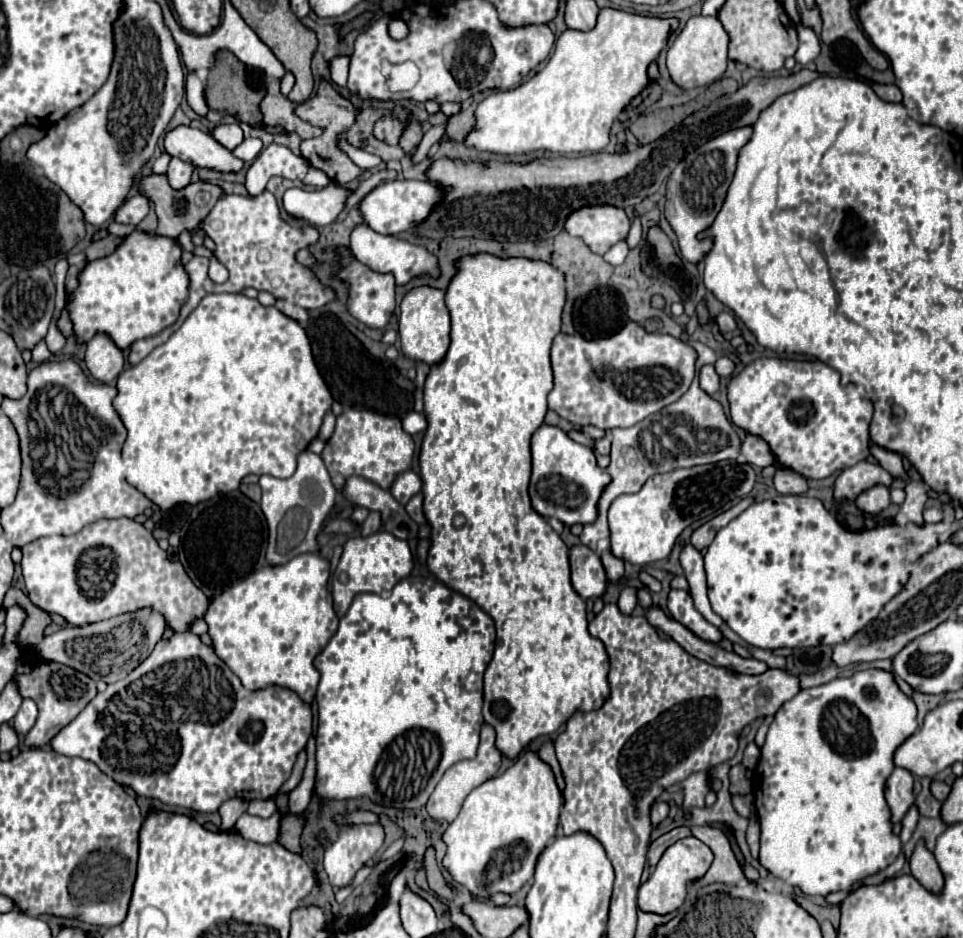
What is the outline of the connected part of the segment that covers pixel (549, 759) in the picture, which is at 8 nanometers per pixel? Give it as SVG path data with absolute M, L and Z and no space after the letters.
M547 741L547 743L543 743L543 745L539 747L539 757L541 757L547 765L551 765L551 769L553 769L553 773L555 773L555 777L557 777L557 785L563 789L563 777L559 777L559 763L557 763L557 759L555 759L553 741Z

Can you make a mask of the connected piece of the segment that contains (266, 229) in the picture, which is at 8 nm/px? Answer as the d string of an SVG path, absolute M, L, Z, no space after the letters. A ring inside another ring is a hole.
M269 145L267 149L263 149L259 153L259 157L253 161L253 165L247 169L247 175L245 175L245 179L247 179L245 185L253 199L241 197L241 195L223 195L219 199L219 203L215 205L215 209L205 219L205 231L215 241L215 245L217 245L215 255L229 269L229 279L223 285L211 283L211 279L207 277L209 259L193 255L193 259L185 265L189 279L191 279L189 299L183 305L177 323L167 327L157 337L135 341L135 345L131 345L131 349L129 349L131 365L137 365L139 361L143 361L143 357L147 357L147 353L151 353L151 349L155 349L155 345L163 345L163 341L167 341L167 337L171 337L171 333L175 329L179 329L179 325L183 325L183 321L193 313L193 309L199 305L199 301L207 293L239 293L245 287L255 287L257 291L269 291L273 297L293 301L295 305L305 307L305 309L323 307L327 301L333 299L333 291L325 291L321 287L321 283L315 279L315 275L307 267L303 267L301 263L295 261L295 253L299 249L315 243L319 233L311 225L305 229L295 229L295 227L287 225L279 217L275 197L271 197L271 193L267 193L263 187L263 181L269 181L275 175L291 180L303 180L307 171L309 171L307 161L303 163L303 157L293 155L287 147ZM299 165L303 165L303 169L299 169Z

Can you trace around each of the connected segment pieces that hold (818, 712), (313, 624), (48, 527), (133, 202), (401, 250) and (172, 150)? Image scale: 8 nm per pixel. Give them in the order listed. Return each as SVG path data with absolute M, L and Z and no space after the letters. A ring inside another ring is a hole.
M867 669L867 671L857 671L851 677L843 677L843 679L833 679L829 683L823 683L819 687L811 687L811 689L801 689L791 701L783 703L781 709L775 713L775 721L771 723L769 731L767 731L767 741L761 747L761 761L755 767L755 807L757 807L757 817L761 823L761 851L759 851L759 863L771 873L775 875L779 881L791 885L791 887L799 887L805 895L827 895L831 891L845 891L851 887L851 883L873 875L877 871L883 871L887 865L891 865L899 853L901 853L901 841L899 837L893 835L891 831L891 813L889 807L885 803L883 797L883 789L885 789L885 781L891 775L891 771L895 769L893 765L893 753L895 749L917 731L917 707L913 703L911 697L907 697L897 681L895 681L895 673L891 671L883 671L883 669Z
M305 553L281 567L265 565L211 601L205 621L213 649L247 689L281 685L311 703L319 685L319 671L313 663L339 625L327 581L329 561L317 553Z
M49 361L28 373L27 393L19 401L3 399L1 411L15 425L21 439L23 473L19 493L13 505L1 513L3 529L15 547L23 547L39 537L47 535L73 535L85 525L99 519L137 517L153 503L135 487L131 487L123 475L122 447L127 439L127 429L113 409L115 387L103 383L91 383L81 369L73 369L75 361ZM49 399L55 399L59 425L73 453L73 459L89 469L73 469L69 465L59 467L59 449L53 443L51 423L55 423Z
M135 195L117 209L115 221L123 225L139 225L147 213L149 213L149 201L143 195Z
M365 223L355 225L355 229L353 229L353 233L351 233L351 251L353 251L353 255L355 255L363 265L367 265L369 269L379 271L379 273L391 271L391 273L395 275L397 285L407 283L411 277L415 277L415 275L419 275L419 273L427 273L427 271L433 273L433 275L439 273L439 271L437 271L437 259L435 259L431 253L427 253L425 247L411 245L411 243L407 243L407 241L401 241L401 239L393 237L393 235L375 233L375 231L373 231L369 225L365 225Z
M179 125L165 135L165 151L171 157L179 157L195 167L211 167L217 171L239 171L243 161L223 149L209 133L203 133L189 125Z

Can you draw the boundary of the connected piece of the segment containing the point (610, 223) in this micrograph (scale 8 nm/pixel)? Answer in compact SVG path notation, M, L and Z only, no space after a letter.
M615 205L581 207L569 213L565 221L565 231L581 237L585 245L597 255L607 253L611 245L625 239L629 227L631 223L625 211Z

